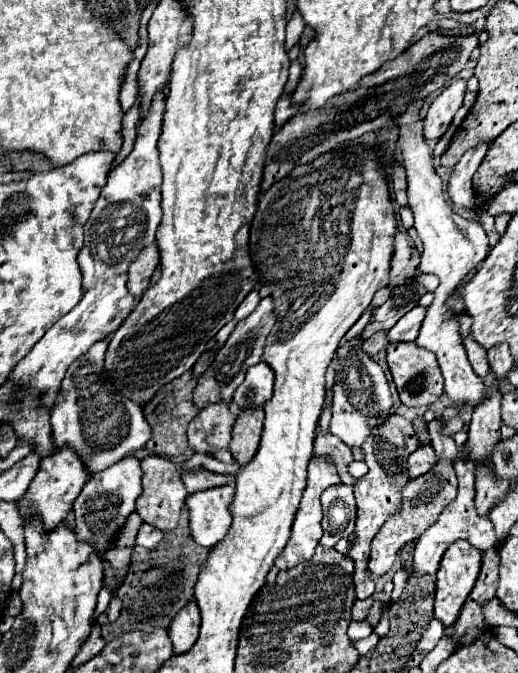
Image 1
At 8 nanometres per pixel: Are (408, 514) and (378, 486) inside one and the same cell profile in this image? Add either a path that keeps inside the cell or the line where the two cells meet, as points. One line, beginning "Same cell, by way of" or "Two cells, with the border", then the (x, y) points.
Two cells, with the border (372, 576), (367, 572), (371, 542), (381, 529), (381, 526), (395, 512), (399, 511), (401, 488), (404, 488), (410, 479)

